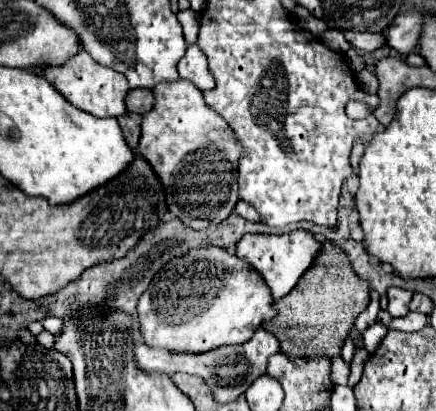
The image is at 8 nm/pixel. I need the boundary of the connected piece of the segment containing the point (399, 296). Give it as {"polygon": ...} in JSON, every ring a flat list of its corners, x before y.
{"polygon":[[391,287,387,291,387,297,389,297,387,311,389,311,391,317,405,317,409,313,409,303,411,303,411,297,413,297,411,291]]}

